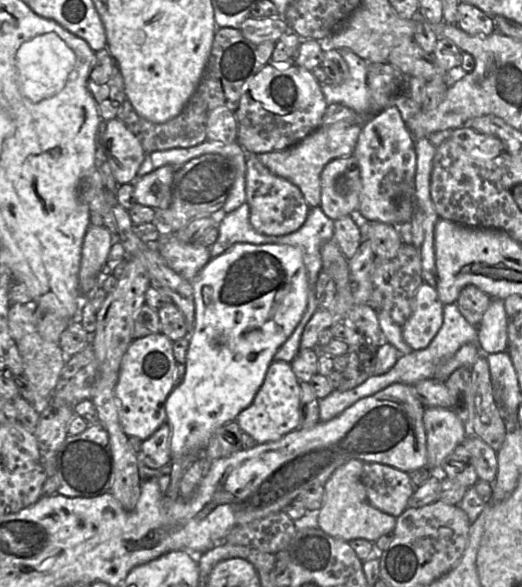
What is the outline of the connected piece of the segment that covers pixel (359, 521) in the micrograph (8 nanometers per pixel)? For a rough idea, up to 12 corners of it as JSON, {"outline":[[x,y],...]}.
{"outline":[[352,459],[324,485],[318,527],[375,542],[397,517],[370,504]]}

